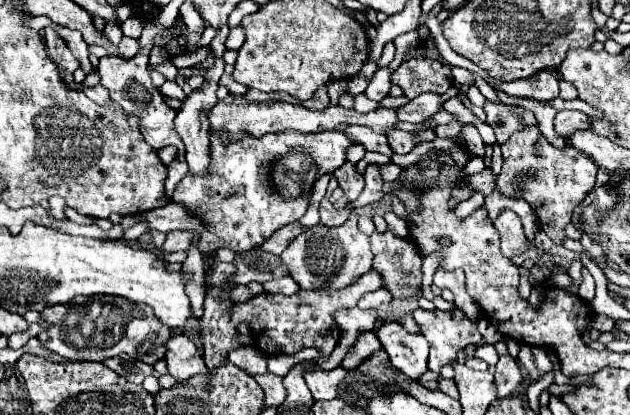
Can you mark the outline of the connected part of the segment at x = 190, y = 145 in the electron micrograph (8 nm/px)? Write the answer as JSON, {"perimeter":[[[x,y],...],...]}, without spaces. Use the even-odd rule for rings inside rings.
{"perimeter":[[[212,65],[204,75],[206,83],[202,85],[202,89],[190,93],[184,99],[182,109],[178,111],[174,121],[176,133],[184,141],[186,161],[192,175],[200,175],[200,177],[208,175],[210,139],[208,139],[208,121],[204,121],[204,109],[210,109],[218,101],[216,89],[222,73],[224,69],[218,69],[216,65]]]}

